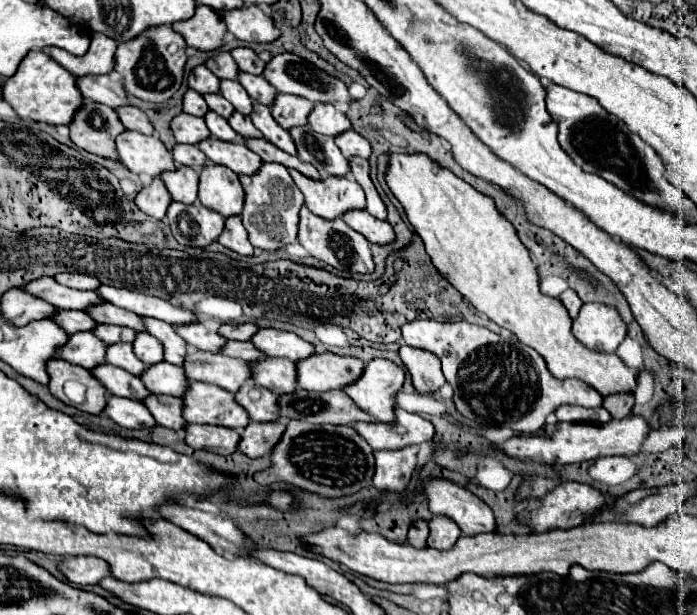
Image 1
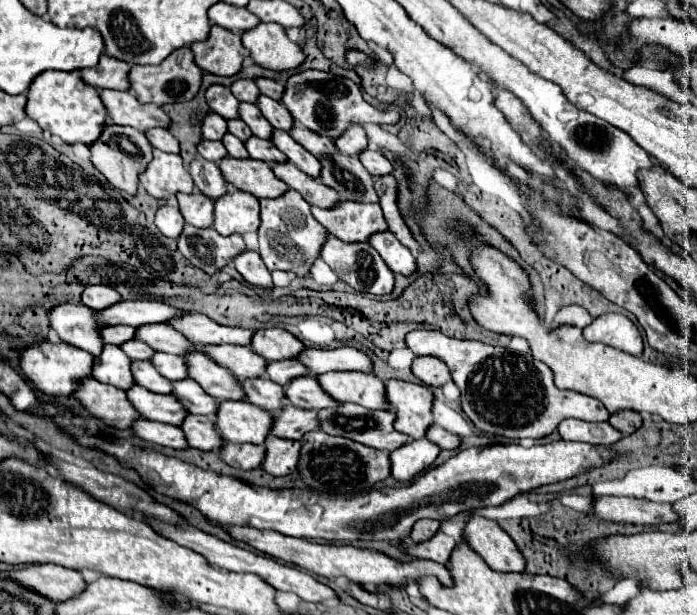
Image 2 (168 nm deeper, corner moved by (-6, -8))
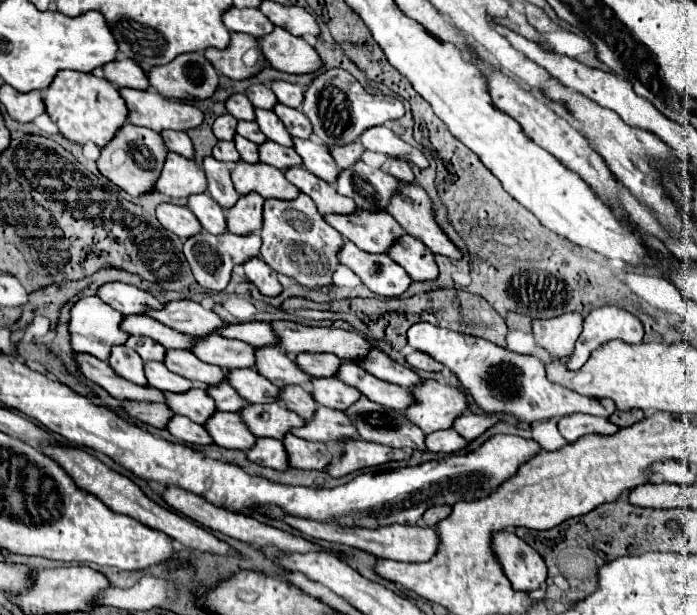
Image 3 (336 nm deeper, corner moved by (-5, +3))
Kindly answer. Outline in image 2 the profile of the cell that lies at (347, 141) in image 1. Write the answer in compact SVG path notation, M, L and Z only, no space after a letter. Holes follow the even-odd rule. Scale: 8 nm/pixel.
M367 149L367 151L363 151L363 153L359 155L359 161L361 161L363 167L365 167L371 175L375 175L375 177L393 173L391 161L389 161L381 151L371 151L371 149Z

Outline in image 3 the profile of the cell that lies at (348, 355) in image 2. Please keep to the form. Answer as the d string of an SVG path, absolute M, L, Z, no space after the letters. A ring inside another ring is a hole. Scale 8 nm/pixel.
M370 348L364 358L356 358L352 362L356 362L362 368L366 368L376 378L392 382L392 384L398 384L398 386L404 386L404 388L410 388L410 386L420 382L420 378L416 376L416 372L412 368L394 362L380 348Z

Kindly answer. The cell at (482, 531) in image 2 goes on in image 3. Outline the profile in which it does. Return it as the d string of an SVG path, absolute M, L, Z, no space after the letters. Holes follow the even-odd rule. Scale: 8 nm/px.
M510 530L492 534L492 552L514 590L536 590L546 580L542 556Z

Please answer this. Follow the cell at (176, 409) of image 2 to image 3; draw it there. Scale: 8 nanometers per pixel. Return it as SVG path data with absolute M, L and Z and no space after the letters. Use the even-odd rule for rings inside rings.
M192 388L188 392L182 394L164 394L166 398L166 406L180 416L190 418L192 422L204 424L208 416L212 416L212 412L216 410L214 400L202 390L202 388Z

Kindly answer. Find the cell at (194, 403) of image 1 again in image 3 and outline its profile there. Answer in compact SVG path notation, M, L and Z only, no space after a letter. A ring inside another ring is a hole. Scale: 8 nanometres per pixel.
M278 402L276 404L248 404L238 414L256 438L268 436L268 438L282 440L290 428L304 424L304 420L296 412L282 408Z

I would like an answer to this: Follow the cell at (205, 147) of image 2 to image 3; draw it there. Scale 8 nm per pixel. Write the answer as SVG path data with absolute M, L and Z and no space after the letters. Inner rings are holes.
M220 140L216 144L216 148L212 150L212 156L216 160L222 160L222 162L236 162L236 160L240 160L240 154L236 152L234 142L226 142L226 140Z

